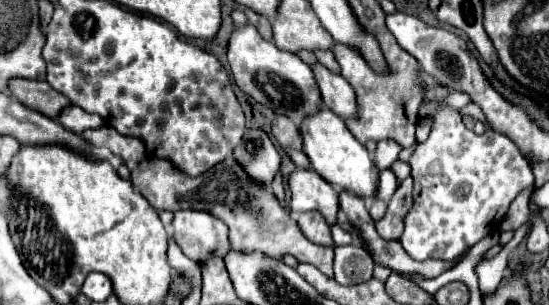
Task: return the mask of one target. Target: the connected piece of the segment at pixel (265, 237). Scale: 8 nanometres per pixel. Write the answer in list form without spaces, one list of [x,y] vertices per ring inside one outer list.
[[[146,158],[132,170],[132,186],[154,206],[154,210],[204,210],[220,218],[230,228],[230,244],[236,250],[262,250],[272,258],[282,258],[284,254],[292,254],[298,262],[308,262],[316,266],[322,274],[332,276],[332,260],[334,250],[324,246],[314,246],[304,234],[298,230],[296,222],[280,208],[272,190],[262,190],[262,186],[254,186],[246,172],[234,162],[234,158],[226,158],[214,170],[202,174],[202,178],[186,178],[182,172],[174,170],[170,162],[160,158]]]

